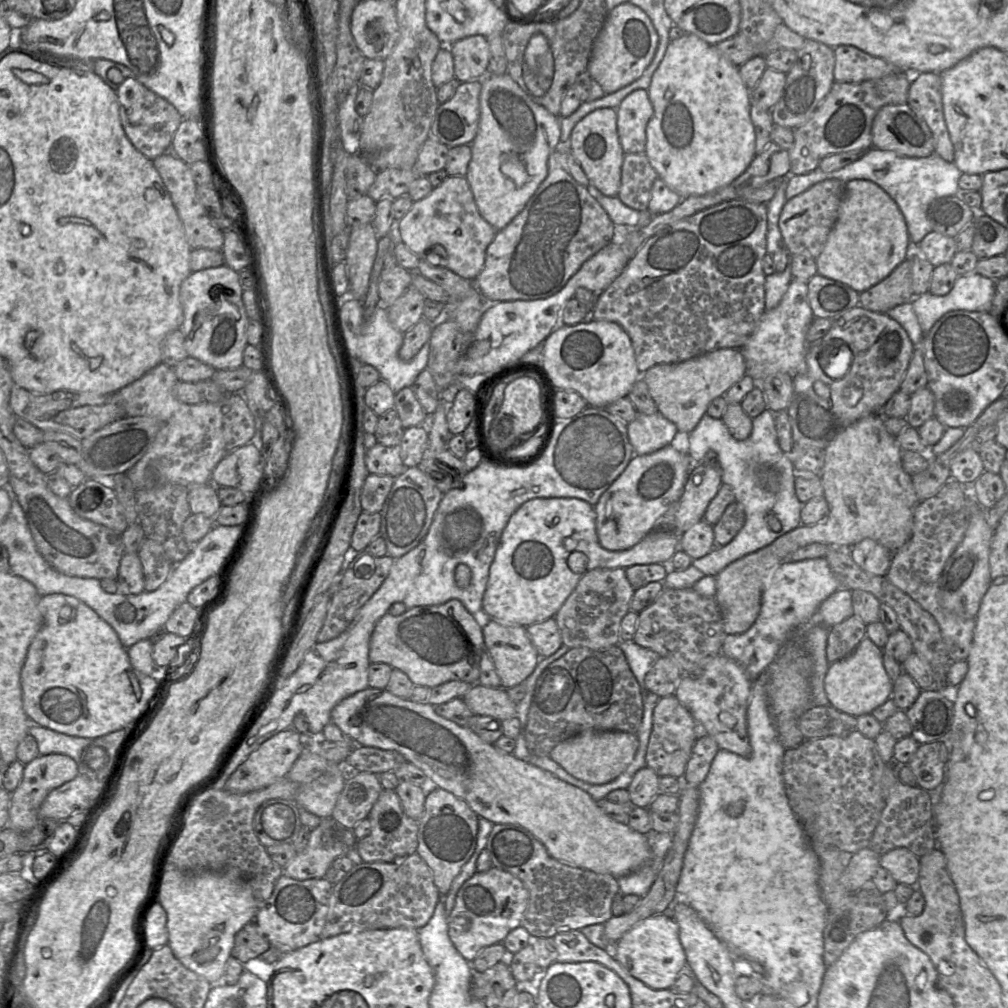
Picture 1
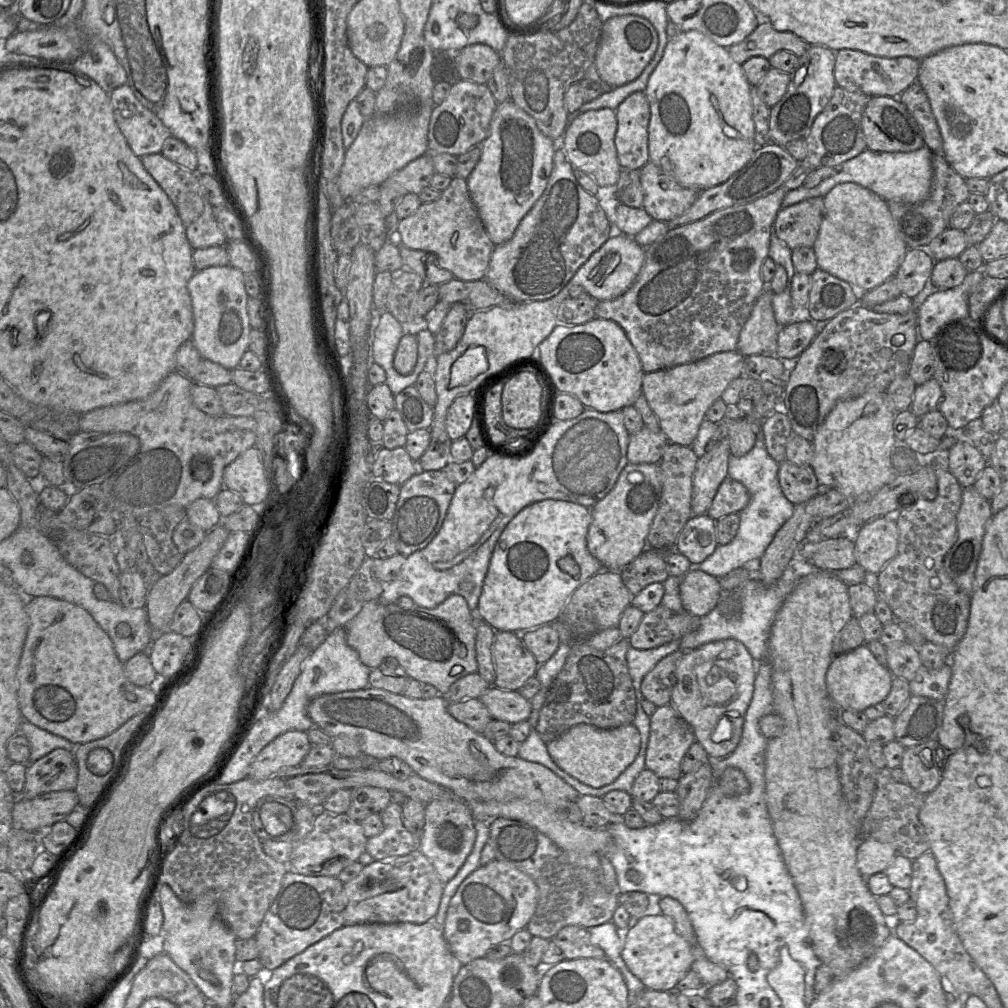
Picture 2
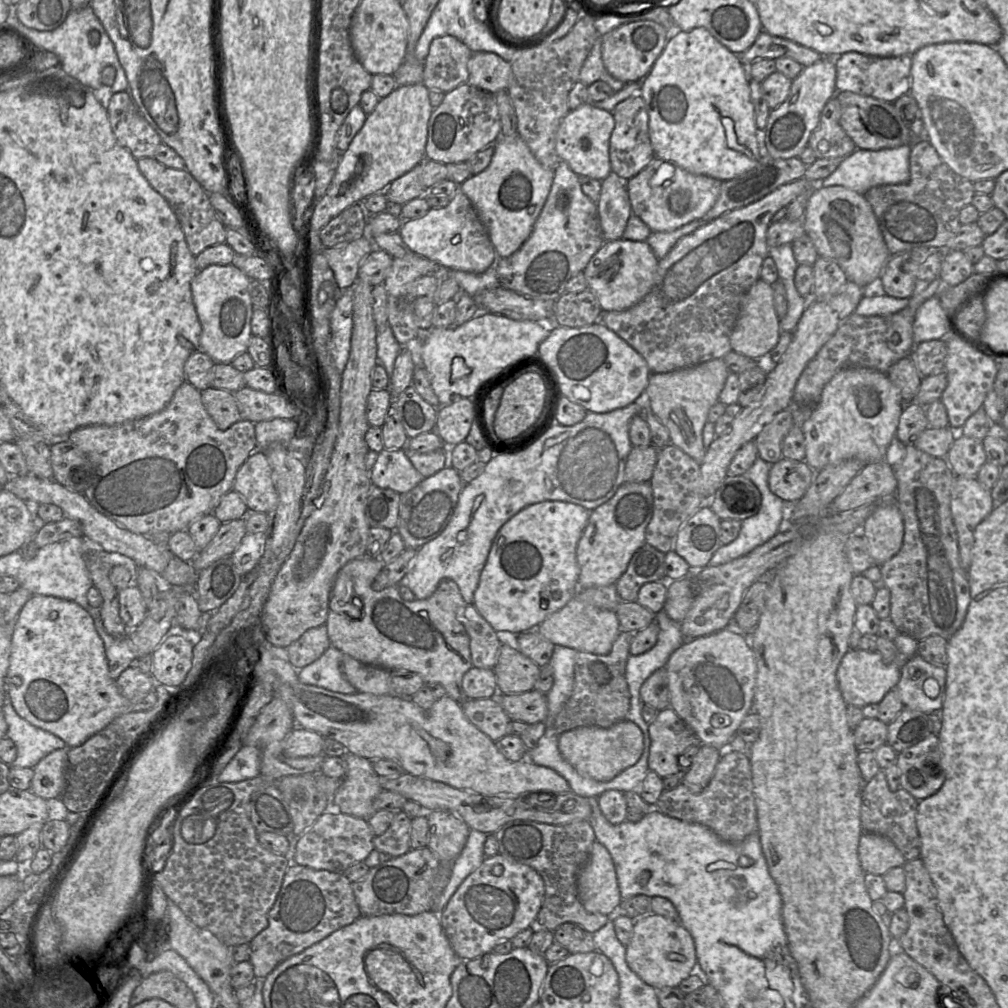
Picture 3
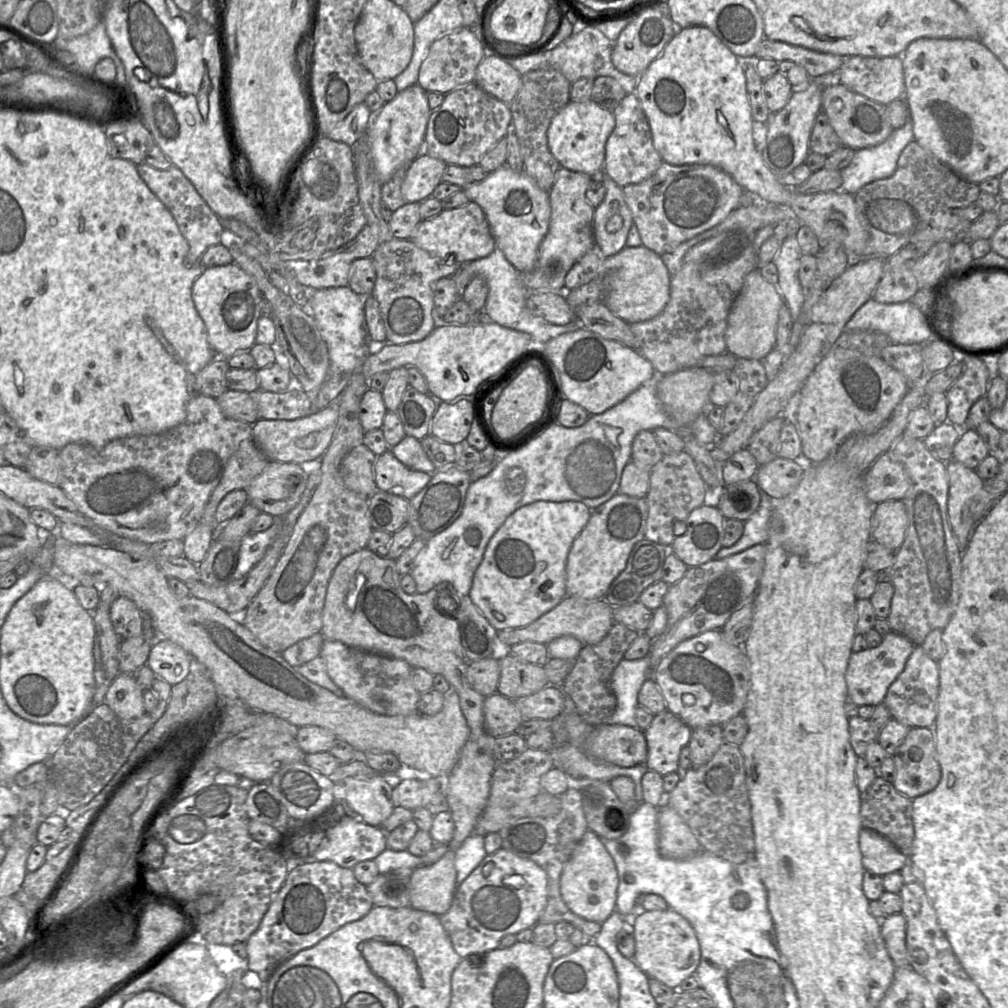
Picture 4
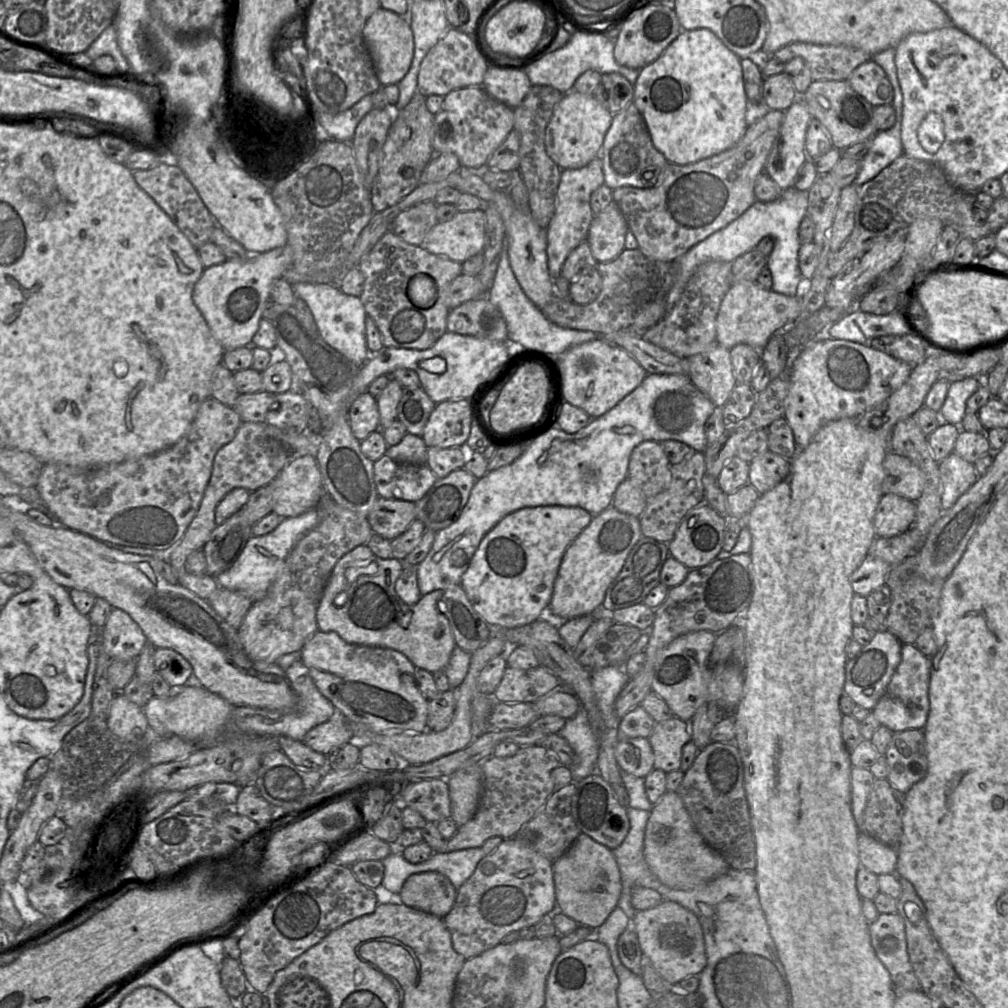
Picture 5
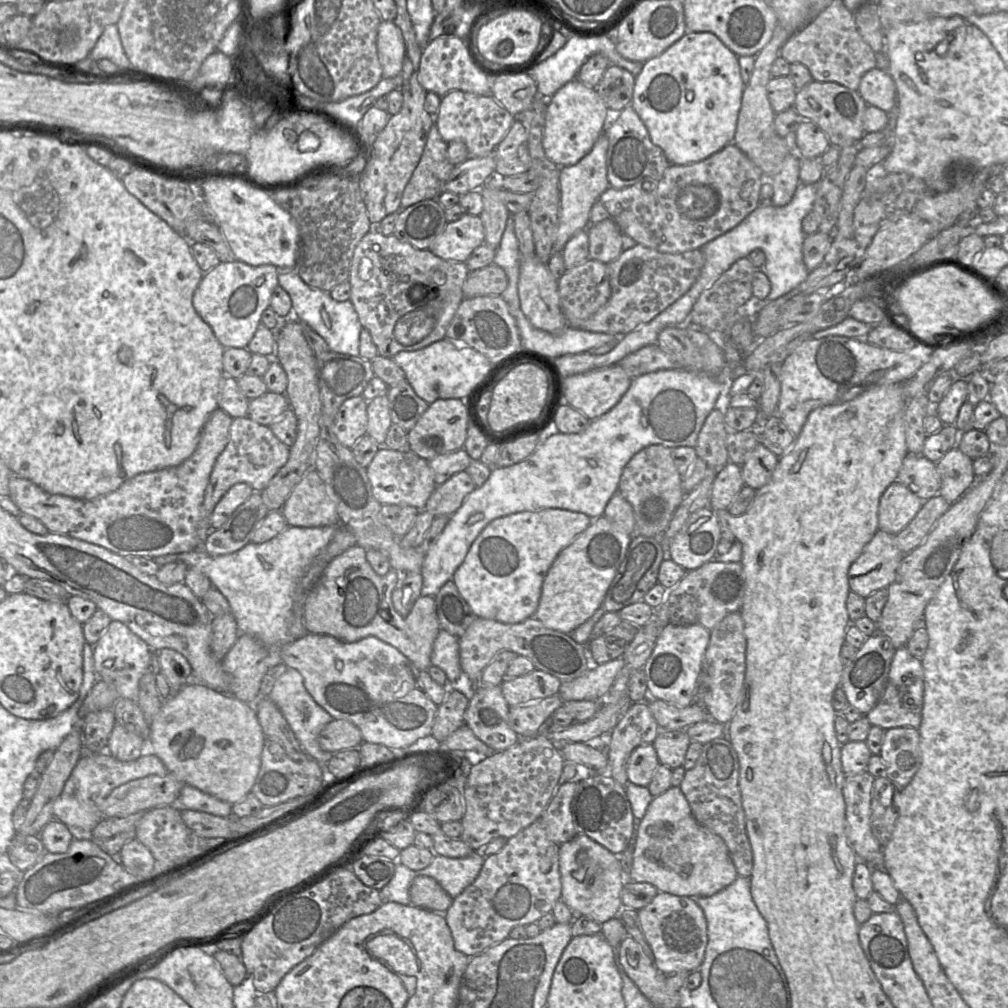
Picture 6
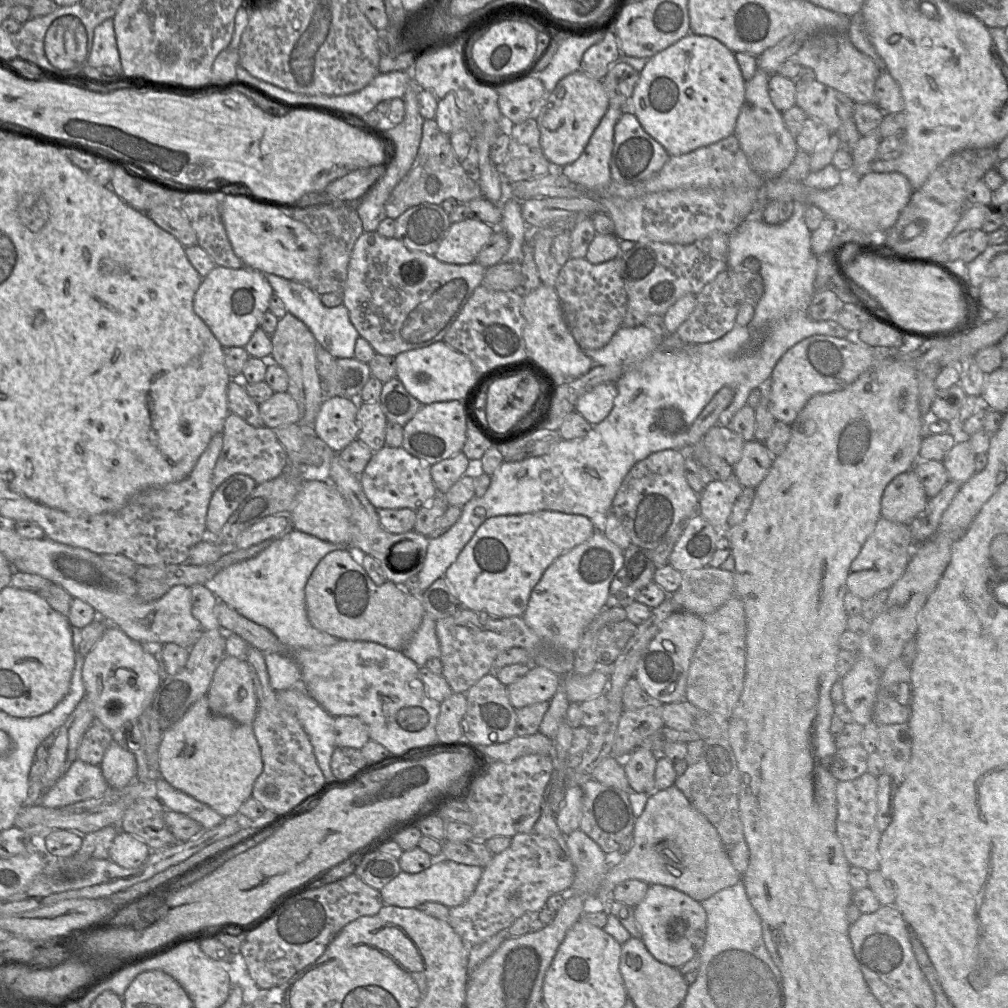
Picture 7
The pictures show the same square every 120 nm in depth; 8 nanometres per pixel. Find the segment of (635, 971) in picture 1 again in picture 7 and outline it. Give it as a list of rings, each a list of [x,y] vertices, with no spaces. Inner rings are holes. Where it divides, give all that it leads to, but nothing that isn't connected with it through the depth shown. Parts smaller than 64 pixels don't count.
[[[661,884],[650,885],[644,899],[634,907],[640,927],[641,940],[651,955],[661,963],[679,969],[695,955],[699,955],[706,938],[707,914],[699,901],[674,888]]]

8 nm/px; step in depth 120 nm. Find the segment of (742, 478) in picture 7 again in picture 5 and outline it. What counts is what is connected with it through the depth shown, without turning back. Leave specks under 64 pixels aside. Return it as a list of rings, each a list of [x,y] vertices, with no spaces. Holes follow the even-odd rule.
[[[771,451],[749,463],[748,483],[760,494],[778,485],[790,471],[790,460]]]

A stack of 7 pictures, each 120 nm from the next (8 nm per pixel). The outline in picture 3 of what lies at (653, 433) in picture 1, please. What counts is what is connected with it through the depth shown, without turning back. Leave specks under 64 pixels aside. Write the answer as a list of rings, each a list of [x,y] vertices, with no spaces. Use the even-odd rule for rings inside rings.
[[[653,445],[633,446],[625,465],[625,482],[650,482],[657,463],[659,449]]]

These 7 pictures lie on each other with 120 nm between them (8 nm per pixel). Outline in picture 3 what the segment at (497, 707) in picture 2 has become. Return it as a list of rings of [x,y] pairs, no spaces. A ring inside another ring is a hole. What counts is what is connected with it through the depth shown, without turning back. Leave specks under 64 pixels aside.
[[[532,689],[523,693],[496,693],[493,698],[501,705],[511,720],[528,725],[544,722],[548,715],[546,693]]]

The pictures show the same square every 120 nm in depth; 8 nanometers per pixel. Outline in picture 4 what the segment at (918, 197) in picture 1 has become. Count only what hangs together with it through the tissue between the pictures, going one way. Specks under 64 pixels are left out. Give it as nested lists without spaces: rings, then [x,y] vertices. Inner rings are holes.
[[[908,118],[903,126],[893,130],[890,136],[881,144],[856,150],[851,163],[840,171],[842,176],[841,190],[854,195],[871,182],[891,177],[896,171],[901,152],[913,140],[913,125],[911,119]]]

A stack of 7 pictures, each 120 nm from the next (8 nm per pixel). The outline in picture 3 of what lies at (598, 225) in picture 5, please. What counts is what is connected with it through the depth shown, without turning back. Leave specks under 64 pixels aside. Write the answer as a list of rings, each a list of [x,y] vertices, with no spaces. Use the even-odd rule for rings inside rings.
[[[613,172],[602,180],[597,211],[605,242],[622,239],[632,208],[625,182]]]

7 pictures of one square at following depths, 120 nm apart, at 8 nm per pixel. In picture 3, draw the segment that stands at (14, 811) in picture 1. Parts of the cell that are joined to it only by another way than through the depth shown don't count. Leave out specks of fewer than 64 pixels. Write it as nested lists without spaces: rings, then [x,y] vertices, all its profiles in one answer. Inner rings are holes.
[[[57,749],[33,768],[30,790],[45,800],[57,800],[66,788],[67,749]]]

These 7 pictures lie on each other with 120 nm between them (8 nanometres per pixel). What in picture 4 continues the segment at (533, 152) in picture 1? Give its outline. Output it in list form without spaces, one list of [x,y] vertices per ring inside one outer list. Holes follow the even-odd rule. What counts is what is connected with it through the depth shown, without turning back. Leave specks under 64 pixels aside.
[[[503,165],[481,182],[462,188],[470,201],[478,204],[488,221],[491,233],[506,259],[520,273],[534,270],[541,242],[546,236],[551,216],[549,192],[542,190],[524,171],[516,172]]]

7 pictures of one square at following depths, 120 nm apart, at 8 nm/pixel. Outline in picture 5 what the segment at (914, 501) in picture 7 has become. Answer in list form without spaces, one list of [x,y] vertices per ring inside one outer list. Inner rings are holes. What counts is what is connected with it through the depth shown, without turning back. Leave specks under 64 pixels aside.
[[[883,494],[874,515],[876,537],[900,535],[912,527],[916,516],[915,502],[897,494]]]

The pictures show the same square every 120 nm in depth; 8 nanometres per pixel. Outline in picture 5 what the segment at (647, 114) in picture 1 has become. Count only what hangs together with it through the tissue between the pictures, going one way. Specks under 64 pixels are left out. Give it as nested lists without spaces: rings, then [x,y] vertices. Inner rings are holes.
[[[633,101],[613,114],[611,126],[605,134],[601,148],[601,159],[604,182],[612,190],[625,186],[657,186],[662,182],[668,165],[664,155],[654,147],[645,121]]]

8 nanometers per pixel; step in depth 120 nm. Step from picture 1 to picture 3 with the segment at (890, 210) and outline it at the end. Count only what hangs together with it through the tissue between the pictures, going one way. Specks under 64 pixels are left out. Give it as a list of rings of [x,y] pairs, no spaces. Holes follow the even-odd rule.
[[[843,186],[817,189],[807,202],[803,222],[818,255],[835,261],[848,281],[860,287],[879,281],[891,255],[873,209],[864,195]]]

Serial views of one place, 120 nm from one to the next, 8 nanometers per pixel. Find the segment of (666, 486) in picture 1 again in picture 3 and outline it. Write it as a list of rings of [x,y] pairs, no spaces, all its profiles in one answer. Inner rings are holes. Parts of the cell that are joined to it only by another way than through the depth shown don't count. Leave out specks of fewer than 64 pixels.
[[[624,482],[611,499],[590,512],[576,549],[578,589],[615,584],[633,554],[646,543],[645,532],[652,518],[653,493],[650,482]]]

